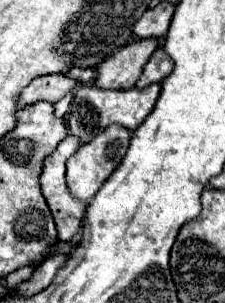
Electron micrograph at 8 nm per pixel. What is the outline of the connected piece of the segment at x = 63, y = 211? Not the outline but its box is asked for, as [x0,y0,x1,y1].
[41,135,87,241]

